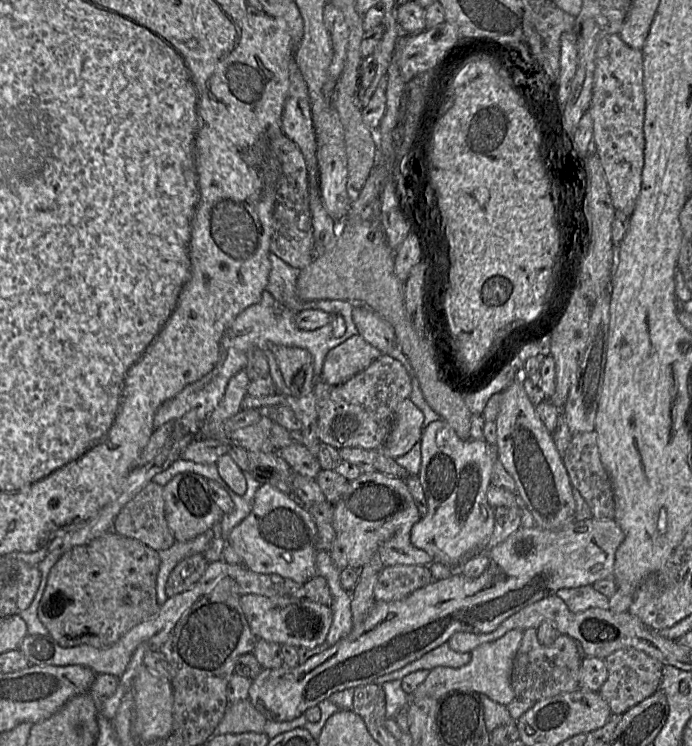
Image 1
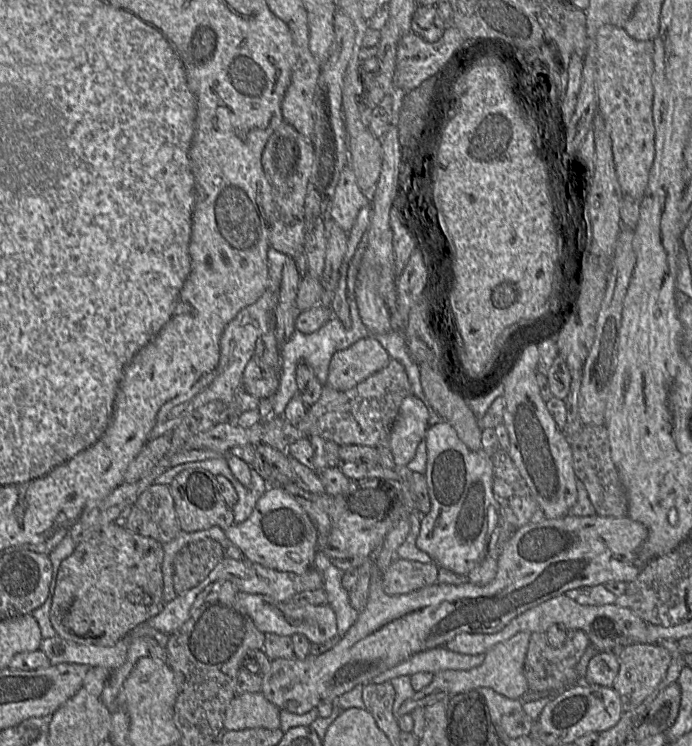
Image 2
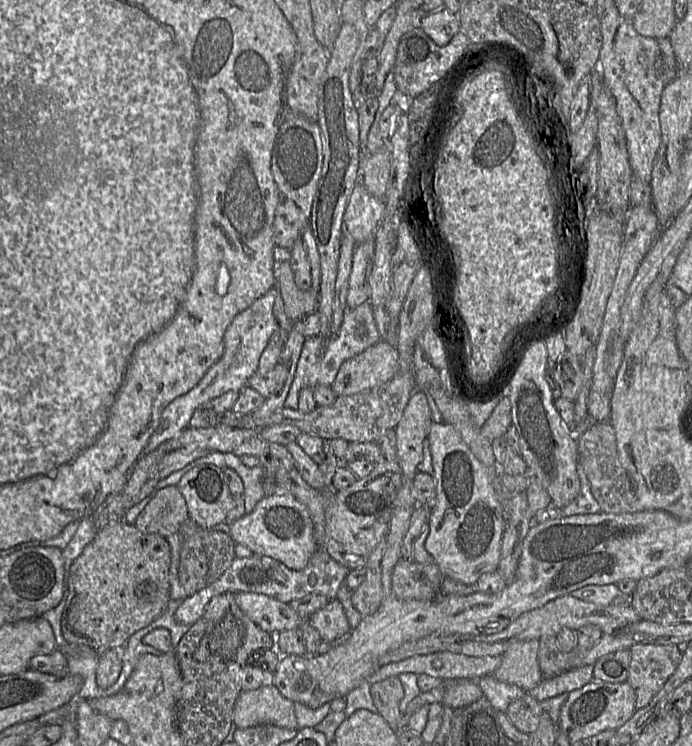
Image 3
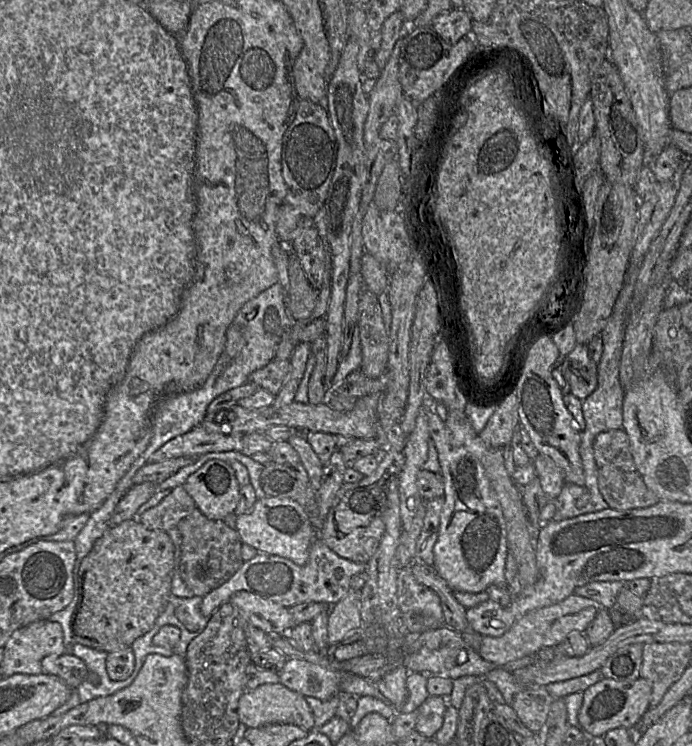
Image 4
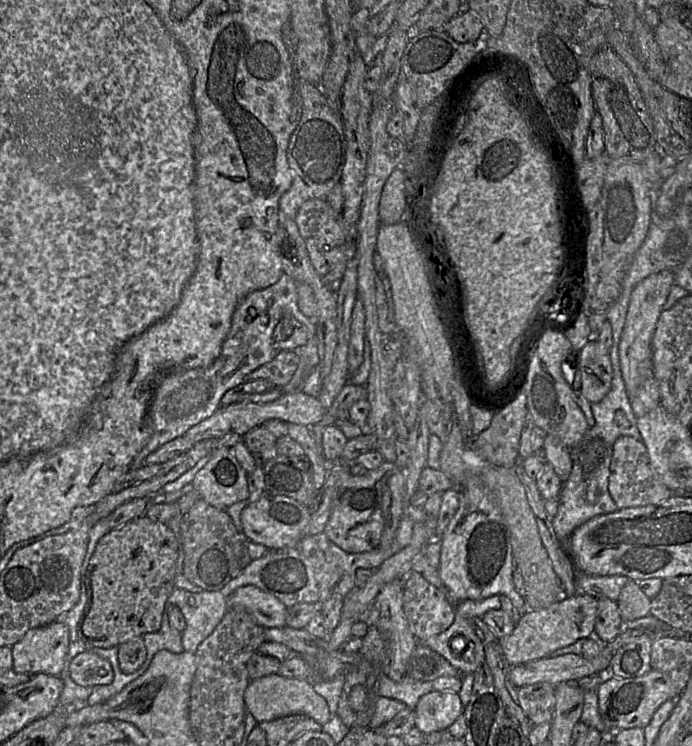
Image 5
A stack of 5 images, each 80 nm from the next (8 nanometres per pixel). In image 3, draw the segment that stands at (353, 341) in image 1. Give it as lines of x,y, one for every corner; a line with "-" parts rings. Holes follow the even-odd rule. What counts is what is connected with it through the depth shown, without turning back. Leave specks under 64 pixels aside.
380,340
360,354
346,360
330,386
338,395
354,395
380,386
400,370
396,347

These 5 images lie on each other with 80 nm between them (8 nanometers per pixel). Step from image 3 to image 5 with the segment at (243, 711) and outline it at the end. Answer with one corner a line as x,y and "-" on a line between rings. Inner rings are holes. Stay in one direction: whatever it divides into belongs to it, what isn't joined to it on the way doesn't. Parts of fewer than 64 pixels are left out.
277,674
250,681
244,693
244,704
246,712
251,714
258,723
295,714
303,714
321,725
332,718
327,701
314,690
312,684

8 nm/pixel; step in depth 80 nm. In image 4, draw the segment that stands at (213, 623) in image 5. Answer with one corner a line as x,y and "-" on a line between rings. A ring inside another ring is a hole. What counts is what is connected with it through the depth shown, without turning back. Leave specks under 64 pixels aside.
170,594
153,626
154,630
157,630
161,624
172,625
180,630
179,641
172,650
179,656
185,656
190,641
205,628
208,622
209,617
205,617
200,611
201,602
200,596
183,598

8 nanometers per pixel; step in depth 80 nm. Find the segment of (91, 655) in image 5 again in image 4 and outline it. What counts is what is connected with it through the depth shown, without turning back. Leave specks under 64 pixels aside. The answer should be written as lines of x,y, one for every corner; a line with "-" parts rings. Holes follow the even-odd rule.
69,653
62,655
49,655
42,659
44,673
56,675
75,689
80,683
88,678
89,671
85,662

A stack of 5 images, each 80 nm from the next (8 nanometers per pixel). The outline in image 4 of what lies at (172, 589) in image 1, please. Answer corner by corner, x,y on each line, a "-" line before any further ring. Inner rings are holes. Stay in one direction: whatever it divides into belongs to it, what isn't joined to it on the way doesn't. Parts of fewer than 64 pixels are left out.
197,508
177,525
181,534
180,576
194,596
203,597
226,583
243,565
243,542
224,520
211,520

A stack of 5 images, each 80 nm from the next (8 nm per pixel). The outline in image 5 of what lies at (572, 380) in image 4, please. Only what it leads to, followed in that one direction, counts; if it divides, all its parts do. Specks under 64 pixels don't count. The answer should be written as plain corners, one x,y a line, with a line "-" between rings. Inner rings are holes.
588,341
579,351
576,373
570,385
573,391
581,391
590,403
602,400
611,388
612,366
609,350
596,341

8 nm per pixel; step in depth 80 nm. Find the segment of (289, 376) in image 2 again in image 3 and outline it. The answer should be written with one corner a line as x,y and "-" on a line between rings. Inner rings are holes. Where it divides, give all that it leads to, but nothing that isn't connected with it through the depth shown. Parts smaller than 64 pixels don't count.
370,300
363,302
355,309
350,309
347,306
344,310
344,317
337,335
329,338
314,336
305,339
295,376
284,402
284,407
297,409
299,394
306,386
312,388
321,384
331,386
337,376
340,366
346,360
360,354
379,341
380,335

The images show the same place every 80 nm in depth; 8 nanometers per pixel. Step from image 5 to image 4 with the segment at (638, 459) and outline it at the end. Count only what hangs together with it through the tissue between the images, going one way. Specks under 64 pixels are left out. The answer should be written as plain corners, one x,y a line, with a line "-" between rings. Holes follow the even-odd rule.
609,430
598,434
593,442
598,468
598,488
608,507
615,510
640,509
657,504
660,499
643,481
630,450
630,441
623,430

